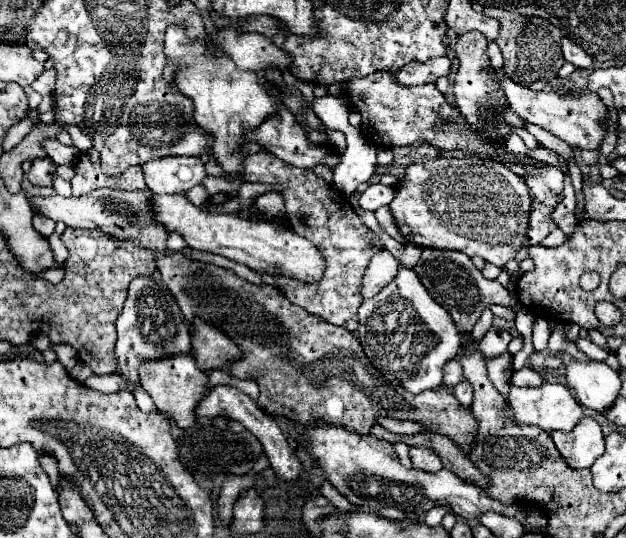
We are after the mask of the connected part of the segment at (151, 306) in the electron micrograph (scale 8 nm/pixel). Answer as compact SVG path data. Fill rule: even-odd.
M138 276L128 286L128 298L124 308L116 320L116 360L124 378L128 378L134 386L140 386L138 366L148 360L158 360L164 356L188 354L190 352L190 332L188 324L174 300L168 292L166 284L154 282L150 276Z

